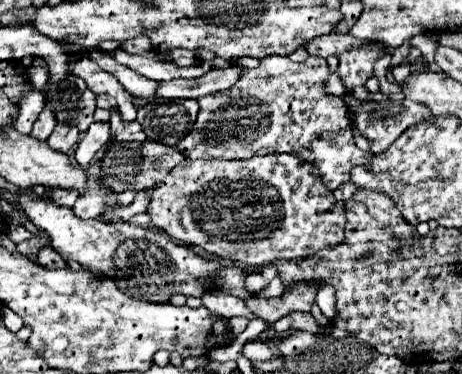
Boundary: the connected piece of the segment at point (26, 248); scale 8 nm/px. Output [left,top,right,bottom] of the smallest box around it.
[16,237,48,257]

